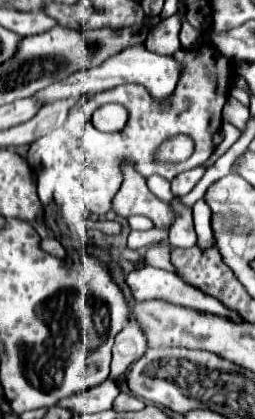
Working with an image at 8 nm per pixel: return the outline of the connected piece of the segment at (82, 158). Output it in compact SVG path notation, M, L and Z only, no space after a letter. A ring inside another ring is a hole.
M202 46L202 48L200 48L200 50L184 50L184 48L180 48L180 50L178 50L178 52L176 52L176 54L174 54L174 58L176 58L176 60L178 60L178 62L182 62L182 64L184 64L184 74L182 74L182 78L180 78L180 82L178 82L178 86L176 86L176 92L174 92L174 94L172 94L172 100L164 100L164 102L156 102L156 100L152 100L152 96L148 96L148 90L146 90L146 88L142 88L142 86L138 86L138 84L124 84L124 86L118 86L118 88L112 88L112 90L106 90L106 92L98 92L98 94L96 94L96 96L92 96L92 98L87 98L87 97L85 97L85 96L83 96L83 97L81 97L81 98L80 98L80 99L79 99L79 100L78 100L78 101L77 101L77 102L74 102L74 104L72 104L72 110L68 110L68 112L66 112L66 118L64 118L64 120L62 120L62 114L60 114L60 120L58 120L58 124L56 124L56 126L54 126L54 128L52 128L52 130L50 130L50 132L48 132L48 134L44 134L44 136L40 136L40 139L39 139L39 138L38 138L38 140L37 140L37 141L35 141L35 142L34 142L34 143L33 143L33 144L31 144L31 145L30 145L30 148L29 148L29 150L28 150L28 154L27 154L27 155L31 155L31 158L32 158L32 157L40 157L40 158L42 158L42 159L41 159L41 163L40 163L40 165L39 165L39 166L38 166L38 167L41 167L41 169L39 169L39 171L38 171L38 179L37 179L37 194L38 194L38 180L40 180L40 176L42 176L42 174L44 174L44 180L48 180L48 182L50 182L50 184L52 184L52 201L53 201L53 200L55 200L55 203L56 203L56 205L57 205L57 206L58 206L58 211L59 211L59 213L60 213L60 214L62 214L62 218L63 218L63 219L64 219L64 218L66 218L66 217L75 217L75 227L76 227L76 228L89 228L89 226L90 226L90 224L89 224L89 219L90 219L90 218L89 218L89 214L90 214L90 212L92 212L92 214L98 214L98 216L106 216L106 212L110 212L110 200L112 200L112 196L114 196L114 192L116 192L116 190L120 190L120 184L122 184L122 182L124 182L124 174L122 174L122 164L124 164L124 162L130 162L130 164L132 164L132 166L134 166L134 168L136 168L136 170L138 170L138 172L140 172L140 174L142 174L142 176L144 176L144 178L150 178L150 176L152 176L152 174L160 174L160 176L164 176L164 178L166 178L166 180L172 180L172 178L174 178L174 176L178 176L178 174L180 174L180 172L186 172L186 170L192 170L192 168L196 168L196 166L202 166L202 164L204 164L204 162L206 162L206 160L208 160L208 158L210 158L210 154L212 154L212 152L214 152L214 140L212 140L212 136L214 136L214 133L216 133L216 132L217 132L217 131L219 131L219 130L220 130L220 128L221 128L221 125L222 125L222 110L223 110L223 108L224 108L224 104L226 104L226 98L228 98L228 90L230 90L230 82L232 82L232 70L230 70L230 66L228 66L228 62L226 62L226 60L224 60L224 58L222 58L222 54L220 54L220 52L218 52L218 50L216 50L216 48L214 48L214 46ZM110 102L116 102L116 104L122 104L122 106L124 106L124 108L126 108L126 110L128 110L128 122L126 122L126 130L124 130L124 132L118 132L118 134L104 134L104 132L98 132L98 130L96 130L96 128L92 128L92 114L94 114L94 110L96 110L96 108L100 108L100 106L102 106L102 104L110 104ZM174 134L188 134L188 136L192 136L192 140L194 140L194 144L196 144L196 150L194 150L194 154L192 154L192 158L190 158L190 160L186 160L186 162L180 162L180 164L158 164L158 162L154 162L154 150L156 150L156 146L158 146L158 142L162 142L162 140L166 140L166 138L170 138L170 136L174 136Z

